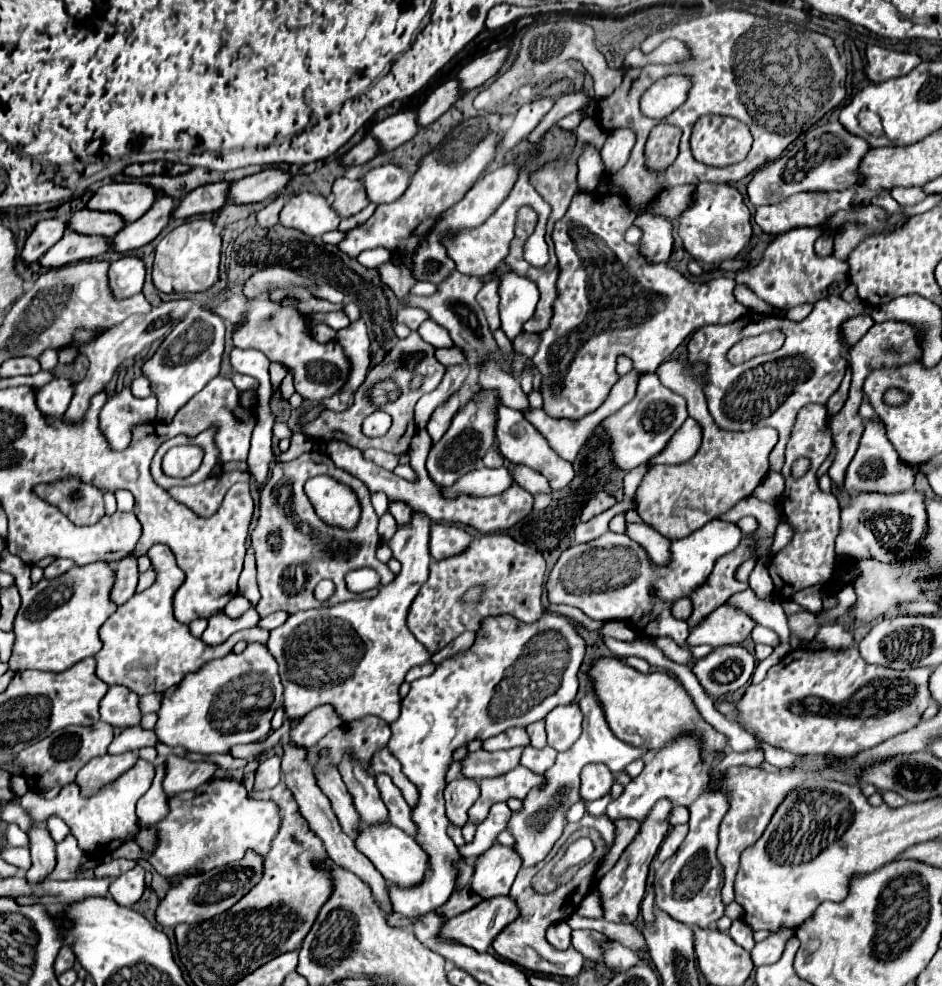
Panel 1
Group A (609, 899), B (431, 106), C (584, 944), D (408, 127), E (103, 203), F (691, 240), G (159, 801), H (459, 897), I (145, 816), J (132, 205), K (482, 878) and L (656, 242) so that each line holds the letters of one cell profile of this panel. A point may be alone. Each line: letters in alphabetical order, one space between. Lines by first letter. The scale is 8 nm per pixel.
A
B
C
D
E J
F
G I
H
K
L

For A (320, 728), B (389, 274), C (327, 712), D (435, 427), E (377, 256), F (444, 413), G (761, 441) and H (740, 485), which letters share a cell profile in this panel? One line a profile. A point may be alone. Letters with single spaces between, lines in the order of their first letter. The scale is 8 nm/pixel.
A C
B
D F
E
G H

